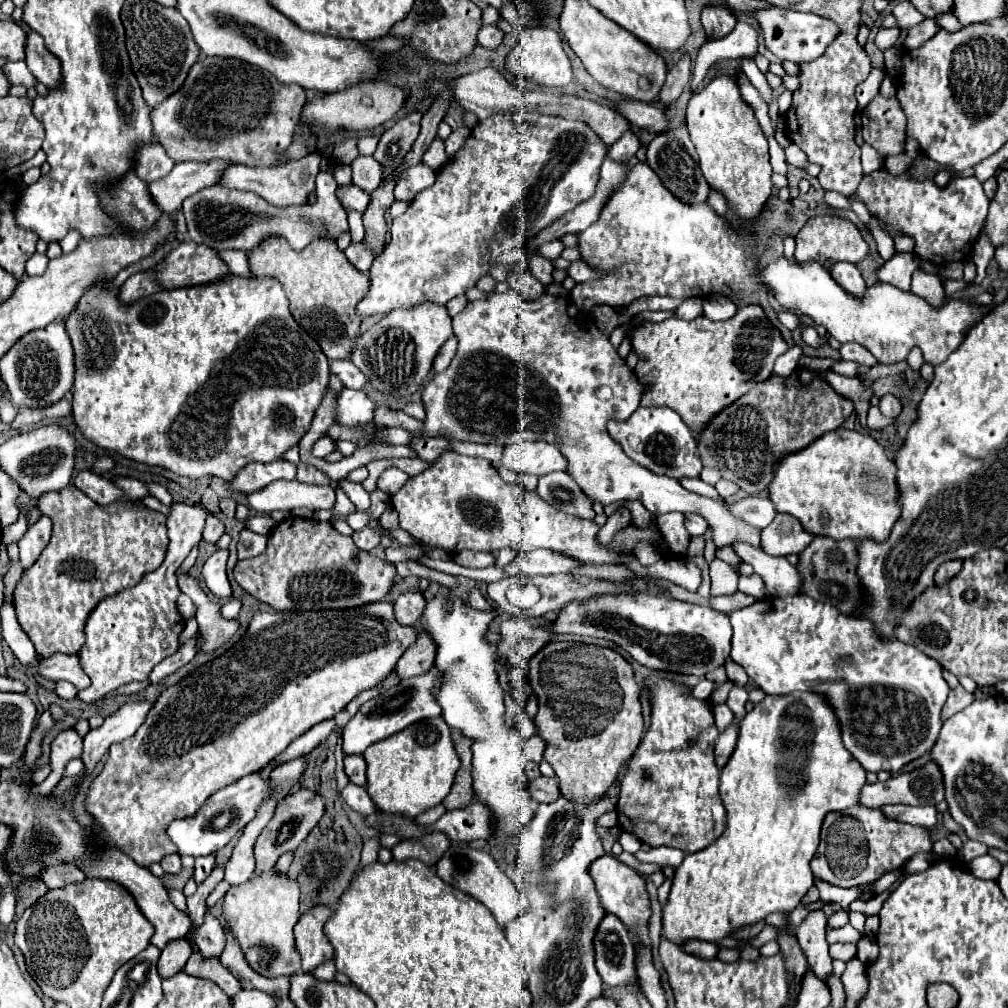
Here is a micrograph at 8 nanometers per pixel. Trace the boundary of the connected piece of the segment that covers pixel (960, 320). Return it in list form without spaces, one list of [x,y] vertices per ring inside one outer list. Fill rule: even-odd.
[[[638,162],[626,172],[620,188],[608,196],[600,218],[578,234],[580,258],[600,272],[600,278],[576,284],[570,296],[580,310],[588,312],[596,304],[628,306],[640,296],[672,296],[684,300],[692,296],[708,298],[712,294],[750,296],[766,290],[780,306],[808,316],[814,324],[824,326],[838,342],[862,344],[880,364],[902,362],[908,358],[912,346],[918,346],[924,360],[932,366],[942,364],[960,346],[964,332],[994,310],[994,304],[978,306],[954,298],[948,298],[942,306],[932,306],[914,292],[886,282],[876,282],[862,296],[854,296],[816,260],[798,262],[782,254],[760,268],[756,240],[758,236],[754,232],[736,230],[708,202],[682,202],[664,188],[646,162]]]

